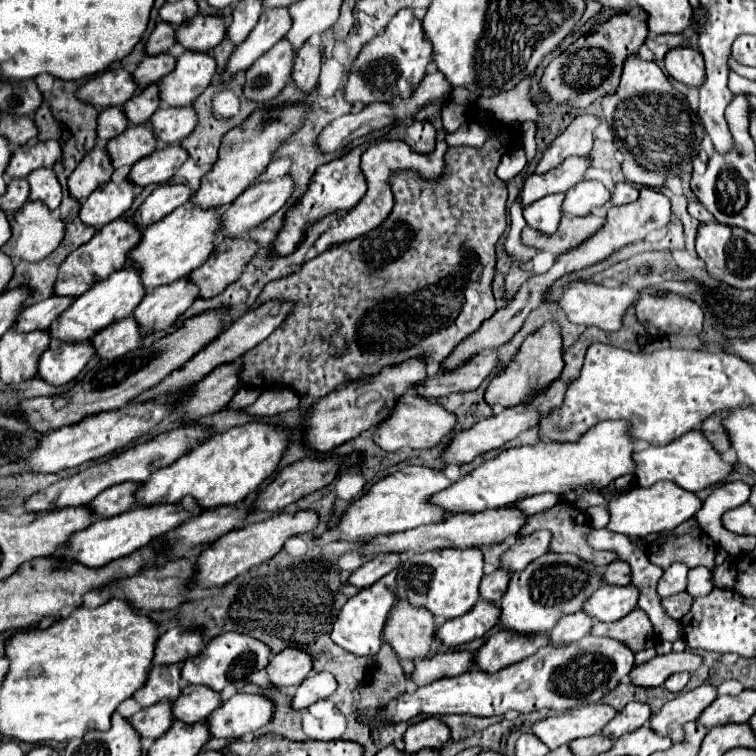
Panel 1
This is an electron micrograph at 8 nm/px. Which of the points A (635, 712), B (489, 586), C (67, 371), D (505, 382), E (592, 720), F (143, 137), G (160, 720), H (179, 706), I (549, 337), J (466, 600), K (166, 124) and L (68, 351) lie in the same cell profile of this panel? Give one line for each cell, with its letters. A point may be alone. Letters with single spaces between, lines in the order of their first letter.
A
B
C L
D I
E
F
G
H
J
K

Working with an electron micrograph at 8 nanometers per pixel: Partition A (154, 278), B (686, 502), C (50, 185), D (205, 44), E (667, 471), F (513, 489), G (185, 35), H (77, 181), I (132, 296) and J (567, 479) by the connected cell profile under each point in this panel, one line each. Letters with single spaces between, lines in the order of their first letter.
A
B
C
D G
E
F J
H
I

